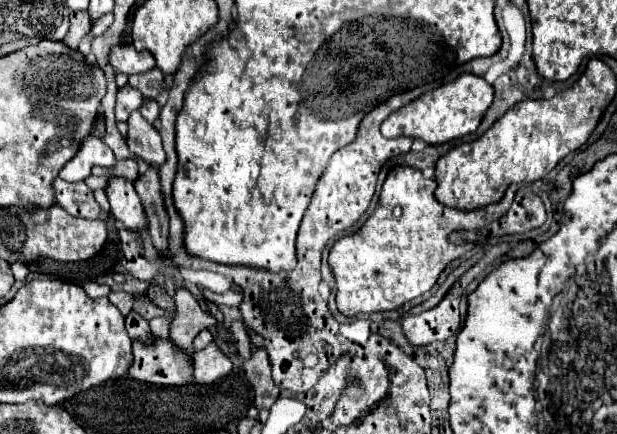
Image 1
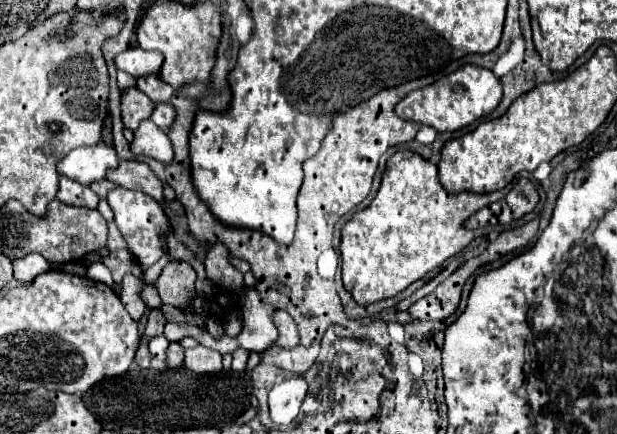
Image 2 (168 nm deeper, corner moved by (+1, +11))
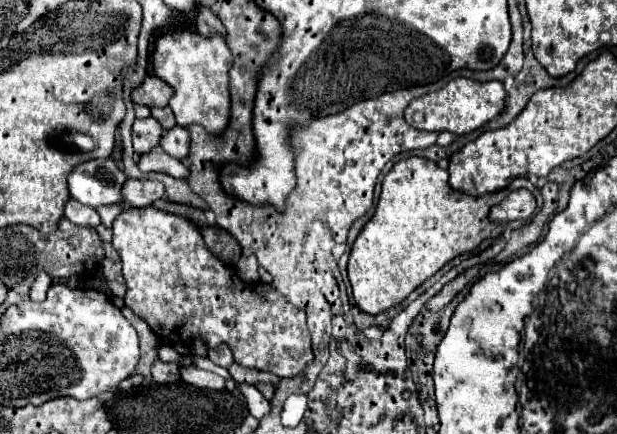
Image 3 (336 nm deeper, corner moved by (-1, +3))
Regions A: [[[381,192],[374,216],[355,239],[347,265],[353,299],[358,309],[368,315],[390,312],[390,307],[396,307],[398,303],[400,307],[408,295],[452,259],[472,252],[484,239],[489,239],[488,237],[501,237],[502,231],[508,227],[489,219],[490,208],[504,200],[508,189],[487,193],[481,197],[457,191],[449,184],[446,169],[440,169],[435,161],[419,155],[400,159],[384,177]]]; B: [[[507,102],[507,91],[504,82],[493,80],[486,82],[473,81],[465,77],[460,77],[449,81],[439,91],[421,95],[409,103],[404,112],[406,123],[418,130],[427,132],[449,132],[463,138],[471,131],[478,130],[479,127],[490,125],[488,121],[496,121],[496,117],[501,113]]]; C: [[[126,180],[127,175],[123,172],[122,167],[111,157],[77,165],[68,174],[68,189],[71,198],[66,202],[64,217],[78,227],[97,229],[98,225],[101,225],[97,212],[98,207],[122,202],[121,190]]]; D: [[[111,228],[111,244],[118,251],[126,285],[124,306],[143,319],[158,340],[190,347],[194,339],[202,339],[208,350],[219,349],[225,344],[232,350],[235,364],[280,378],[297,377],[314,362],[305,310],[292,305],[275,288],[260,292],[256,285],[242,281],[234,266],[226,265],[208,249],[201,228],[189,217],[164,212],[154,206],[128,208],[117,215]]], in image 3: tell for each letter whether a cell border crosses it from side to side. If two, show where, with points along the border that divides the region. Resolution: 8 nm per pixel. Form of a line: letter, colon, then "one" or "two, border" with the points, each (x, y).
A: one
B: one
C: two, border (71, 198), (74, 198), (81, 204), (97, 209)
D: one

